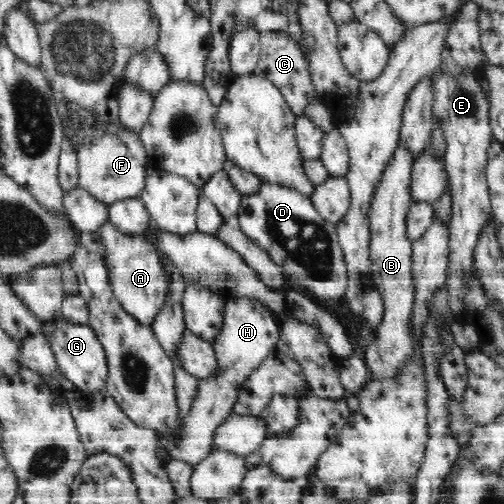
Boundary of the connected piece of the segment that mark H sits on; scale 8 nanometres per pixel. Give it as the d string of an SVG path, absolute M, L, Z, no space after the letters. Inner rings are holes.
M229 297L225 301L224 322L212 342L217 370L211 377L199 380L198 394L184 420L180 444L169 452L170 458L195 465L211 453L213 434L233 414L233 404L244 386L244 380L276 350L279 336L280 326L274 315L256 297Z

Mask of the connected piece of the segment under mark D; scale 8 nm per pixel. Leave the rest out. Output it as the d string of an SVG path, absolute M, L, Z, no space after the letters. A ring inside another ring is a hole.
M265 181L255 193L242 195L238 221L241 232L244 232L257 246L263 248L269 258L281 266L283 272L287 273L294 283L303 284L306 296L320 302L333 301L344 296L347 289L347 267L343 250L339 245L336 225L324 221L318 215L311 197L300 193L298 189Z

